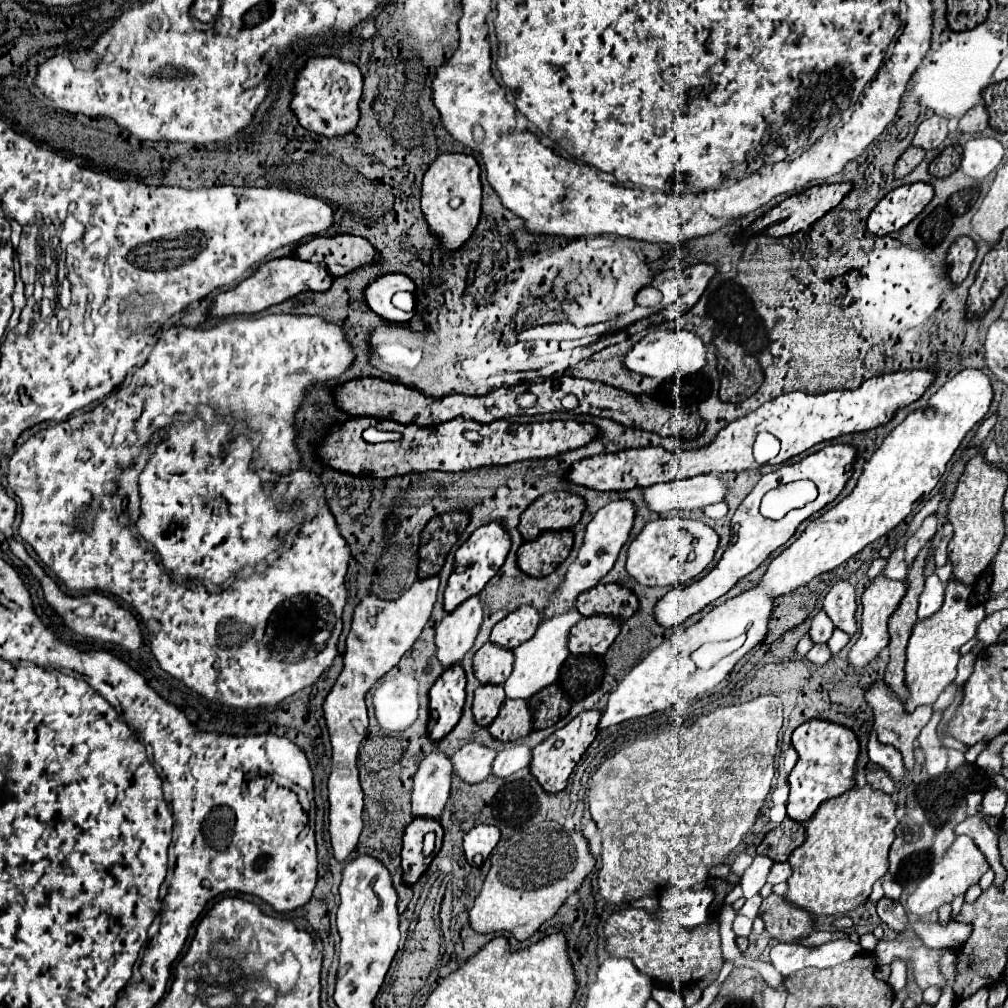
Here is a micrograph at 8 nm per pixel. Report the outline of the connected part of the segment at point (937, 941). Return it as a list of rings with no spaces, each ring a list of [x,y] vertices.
[[[915,921],[911,929],[923,939],[923,943],[931,949],[943,949],[943,947],[959,947],[963,941],[967,941],[971,933],[971,925],[963,923],[925,923],[925,921]]]

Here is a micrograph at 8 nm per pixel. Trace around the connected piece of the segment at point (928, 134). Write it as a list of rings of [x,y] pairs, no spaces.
[[[935,115],[919,125],[913,137],[913,145],[925,151],[931,151],[931,149],[937,149],[945,141],[945,137],[947,137],[947,119]]]

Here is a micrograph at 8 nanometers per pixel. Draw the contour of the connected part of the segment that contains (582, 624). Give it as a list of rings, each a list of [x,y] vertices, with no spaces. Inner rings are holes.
[[[607,615],[585,617],[569,631],[569,651],[573,655],[603,655],[619,635],[621,621]]]

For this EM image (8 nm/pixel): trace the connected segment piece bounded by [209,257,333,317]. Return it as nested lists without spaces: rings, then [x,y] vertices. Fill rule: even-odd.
[[[281,257],[281,259],[271,259],[267,263],[261,263],[257,271],[241,281],[237,287],[219,293],[213,299],[213,305],[209,307],[209,317],[227,317],[227,315],[243,315],[243,313],[259,313],[271,305],[277,305],[289,297],[295,297],[303,289],[313,289],[313,291],[327,291],[331,287],[333,277],[323,269],[321,265],[299,261],[295,257]]]

